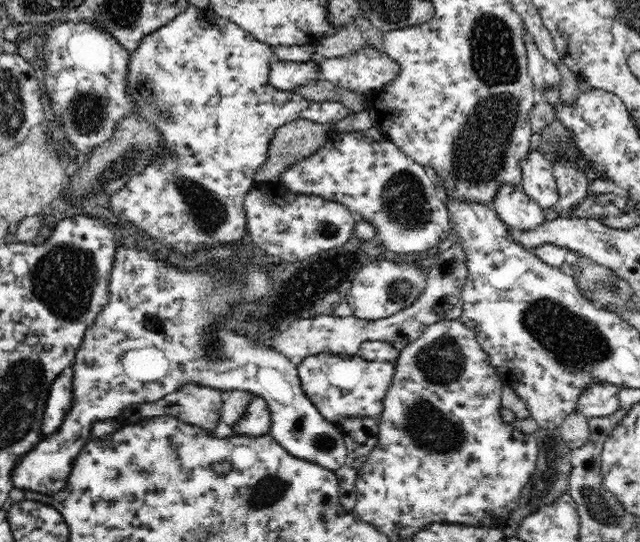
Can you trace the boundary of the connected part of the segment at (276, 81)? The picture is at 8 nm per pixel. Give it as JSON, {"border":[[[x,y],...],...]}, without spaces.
{"border":[[[310,59],[305,62],[293,62],[278,60],[269,67],[268,83],[280,91],[290,91],[302,85],[308,85],[312,81],[319,81],[317,77],[317,61]]]}

